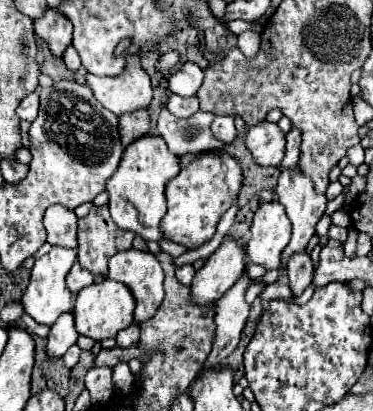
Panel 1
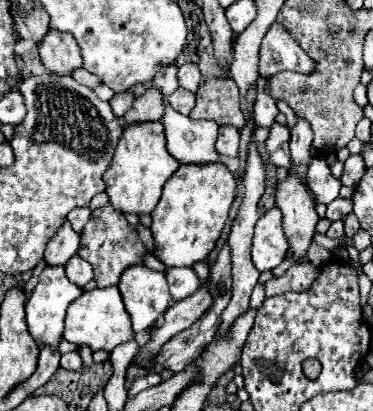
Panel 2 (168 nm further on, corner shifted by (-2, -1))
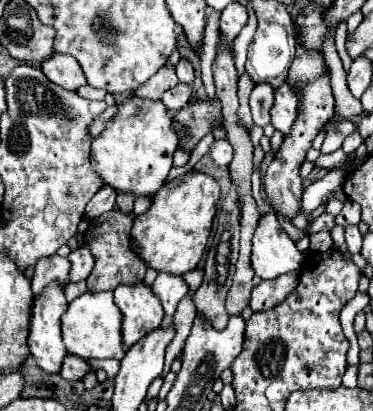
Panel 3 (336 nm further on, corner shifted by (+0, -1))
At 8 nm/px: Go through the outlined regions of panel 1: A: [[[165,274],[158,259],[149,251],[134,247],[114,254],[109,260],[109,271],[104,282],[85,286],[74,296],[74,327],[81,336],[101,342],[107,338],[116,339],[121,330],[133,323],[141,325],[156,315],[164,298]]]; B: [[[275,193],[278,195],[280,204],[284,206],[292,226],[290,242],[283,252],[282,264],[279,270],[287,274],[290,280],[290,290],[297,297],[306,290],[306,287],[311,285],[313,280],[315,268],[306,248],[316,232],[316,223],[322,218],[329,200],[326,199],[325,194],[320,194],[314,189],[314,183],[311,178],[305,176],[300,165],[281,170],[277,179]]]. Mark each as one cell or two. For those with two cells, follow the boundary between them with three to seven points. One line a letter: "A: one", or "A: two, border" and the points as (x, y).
A: two, border (107, 277), (120, 281), (132, 294), (134, 301), (133, 322)
B: two, border (306, 250), (303, 249), (292, 253), (286, 259), (284, 273)

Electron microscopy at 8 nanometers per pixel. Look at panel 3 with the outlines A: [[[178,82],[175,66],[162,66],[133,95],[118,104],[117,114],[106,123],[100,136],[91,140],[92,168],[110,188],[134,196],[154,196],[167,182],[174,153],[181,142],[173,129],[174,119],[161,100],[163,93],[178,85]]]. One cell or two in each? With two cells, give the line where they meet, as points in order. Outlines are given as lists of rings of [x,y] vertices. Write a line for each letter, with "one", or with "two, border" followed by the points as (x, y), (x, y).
A: two, border (133, 95), (136, 94), (139, 97), (160, 100)

